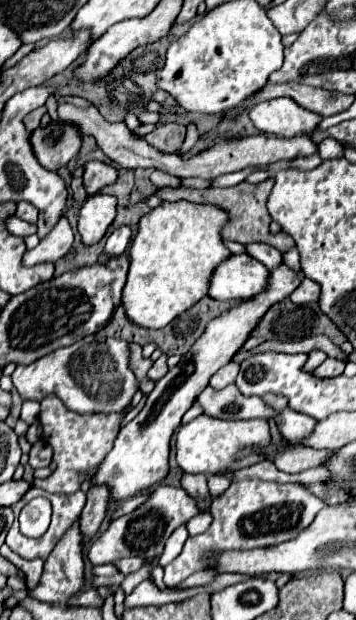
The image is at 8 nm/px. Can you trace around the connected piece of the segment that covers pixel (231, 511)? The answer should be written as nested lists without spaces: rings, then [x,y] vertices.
[[[241,480],[237,484],[231,484],[229,490],[221,498],[215,498],[211,504],[213,522],[209,530],[199,536],[187,538],[181,554],[165,566],[165,586],[177,586],[193,572],[205,570],[205,550],[253,550],[295,538],[315,520],[317,512],[323,506],[325,504],[309,494],[301,484],[273,484],[265,480]]]

